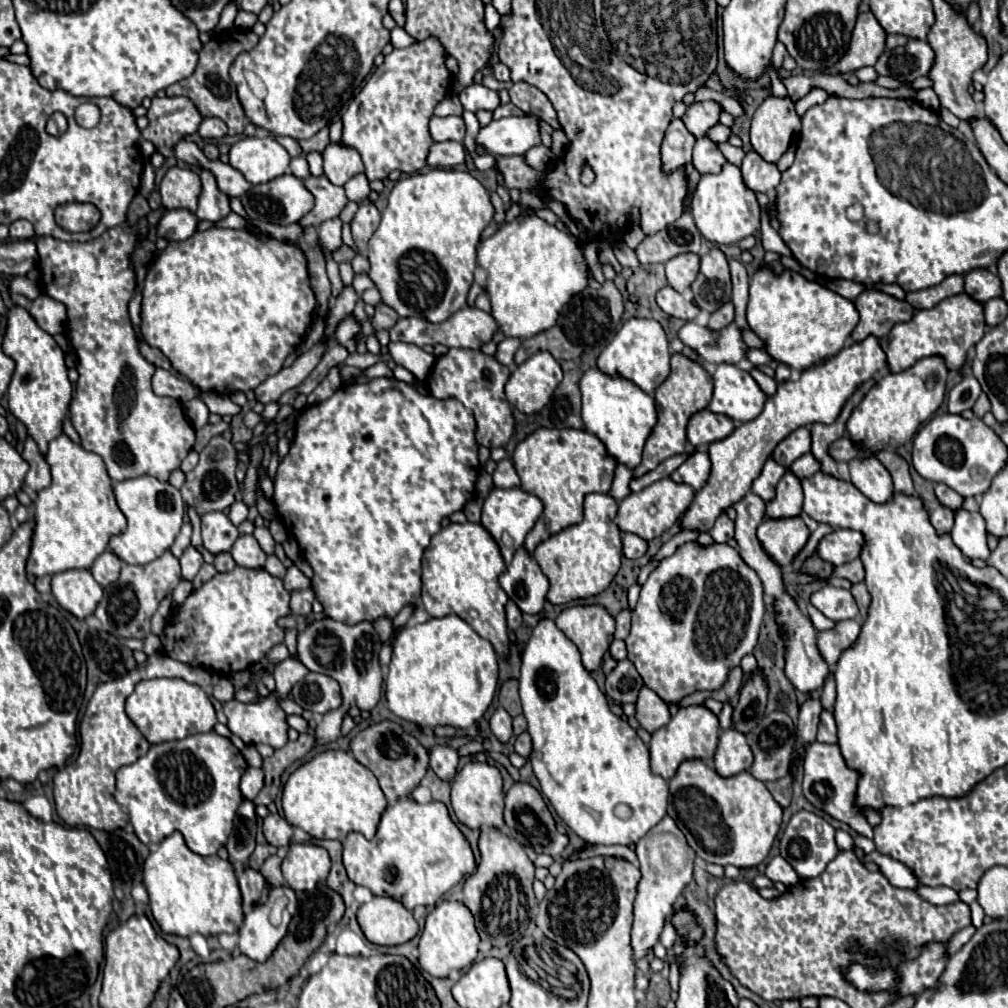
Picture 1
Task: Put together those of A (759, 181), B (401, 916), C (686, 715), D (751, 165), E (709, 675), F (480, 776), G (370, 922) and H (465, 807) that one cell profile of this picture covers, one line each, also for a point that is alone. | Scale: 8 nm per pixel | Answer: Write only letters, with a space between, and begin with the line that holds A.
A D
B G
C
E
F H

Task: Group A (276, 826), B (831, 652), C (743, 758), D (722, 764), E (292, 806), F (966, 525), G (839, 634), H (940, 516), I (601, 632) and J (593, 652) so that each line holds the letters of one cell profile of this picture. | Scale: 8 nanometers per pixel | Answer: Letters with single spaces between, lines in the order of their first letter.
A
B G
C D
E
F
H
I J

